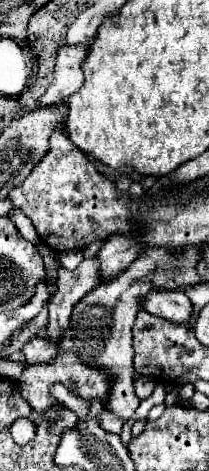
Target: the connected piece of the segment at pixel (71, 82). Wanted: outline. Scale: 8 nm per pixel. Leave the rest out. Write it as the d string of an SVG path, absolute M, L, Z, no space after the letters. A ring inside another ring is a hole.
M91 41L75 47L61 47L57 53L57 63L53 69L53 83L39 97L37 107L53 107L65 103L73 93L77 93L83 85L83 71L81 61L89 49Z

